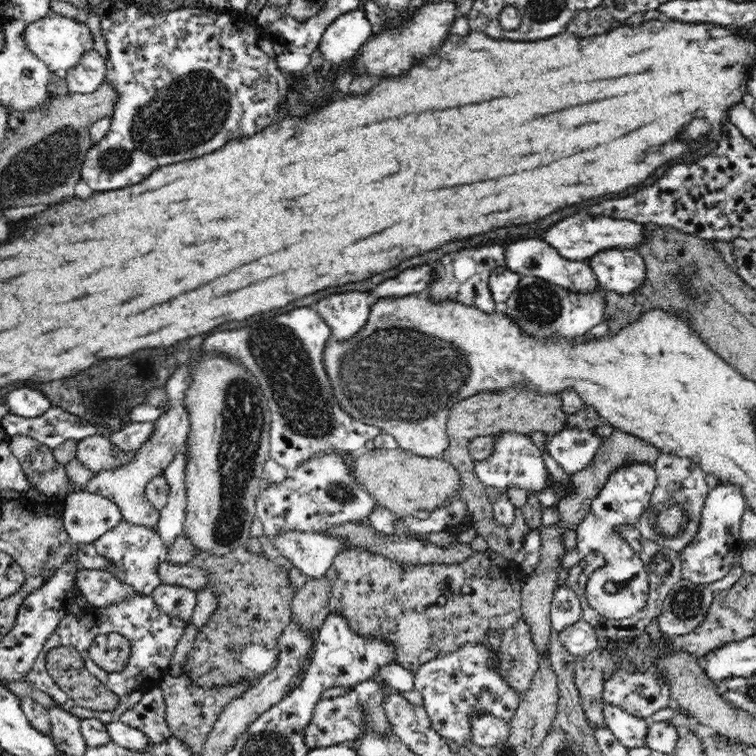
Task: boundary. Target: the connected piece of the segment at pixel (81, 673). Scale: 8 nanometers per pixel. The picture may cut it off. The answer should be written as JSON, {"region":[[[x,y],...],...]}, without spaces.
{"region":[[[58,646],[46,656],[48,674],[78,707],[93,711],[114,710],[120,697],[108,690],[86,667],[74,647]]]}

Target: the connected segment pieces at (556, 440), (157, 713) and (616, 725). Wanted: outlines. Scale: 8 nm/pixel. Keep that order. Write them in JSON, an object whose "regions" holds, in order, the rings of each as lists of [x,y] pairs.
{"regions":[[[[564,428],[548,437],[552,440],[542,446],[543,452],[549,452],[568,475],[585,469],[605,444],[605,441],[589,428]]],[[[159,687],[149,690],[132,709],[122,713],[120,721],[144,733],[153,744],[164,742],[172,735],[165,719],[165,702]]],[[[602,701],[604,706],[604,718],[605,726],[607,726],[614,736],[625,746],[626,749],[640,749],[646,747],[645,738],[648,737],[649,725],[648,719],[643,719],[618,708],[618,706],[607,704],[606,701]]]]}

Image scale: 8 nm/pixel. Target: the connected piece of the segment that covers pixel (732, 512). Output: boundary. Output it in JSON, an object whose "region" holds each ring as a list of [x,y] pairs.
{"region":[[[720,484],[709,491],[702,514],[699,515],[698,530],[679,551],[682,579],[708,585],[722,580],[734,565],[740,563],[740,556],[745,549],[740,540],[740,526],[746,509],[742,493],[732,484]]]}

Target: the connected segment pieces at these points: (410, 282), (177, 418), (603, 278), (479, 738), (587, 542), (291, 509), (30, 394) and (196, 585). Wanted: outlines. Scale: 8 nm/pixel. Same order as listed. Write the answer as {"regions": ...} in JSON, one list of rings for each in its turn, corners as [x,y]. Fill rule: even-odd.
{"regions":[[[[428,264],[408,268],[400,272],[396,278],[384,280],[380,286],[368,290],[368,297],[377,303],[379,300],[397,300],[412,294],[419,294],[425,290],[431,281],[431,268]]],[[[183,402],[173,404],[166,412],[162,413],[154,423],[154,434],[142,448],[134,452],[134,458],[126,466],[95,473],[86,484],[86,491],[109,498],[121,511],[122,518],[132,524],[156,529],[159,521],[157,511],[146,499],[144,490],[152,478],[165,472],[166,466],[174,460],[175,452],[180,450],[182,444],[188,442],[190,432],[188,407]]],[[[608,249],[588,259],[600,288],[620,297],[636,293],[645,280],[646,267],[635,249]]],[[[478,712],[474,716],[474,720],[470,720],[470,723],[472,723],[472,726],[470,726],[472,741],[486,751],[492,746],[498,746],[498,744],[504,742],[510,734],[506,720],[496,718],[485,712]]],[[[628,463],[616,469],[604,488],[591,502],[589,513],[581,520],[575,530],[577,544],[573,549],[566,549],[561,558],[561,569],[570,570],[588,553],[602,552],[605,564],[593,570],[585,588],[589,605],[601,616],[608,619],[623,619],[636,614],[644,608],[649,597],[650,587],[648,572],[642,559],[625,541],[620,528],[636,526],[638,519],[646,512],[651,494],[657,484],[657,474],[653,465],[646,463]]],[[[330,451],[304,459],[288,471],[288,476],[263,486],[254,496],[257,518],[265,534],[271,539],[282,532],[324,533],[324,530],[346,522],[360,522],[378,508],[376,497],[361,486],[352,474],[350,455],[346,452]]],[[[18,388],[8,394],[7,400],[9,412],[22,418],[42,416],[51,407],[46,395],[32,388]]],[[[164,557],[158,564],[158,572],[161,574],[163,584],[184,586],[195,591],[204,589],[211,581],[208,571],[202,570],[189,562],[183,565],[172,563],[166,561]]]]}

